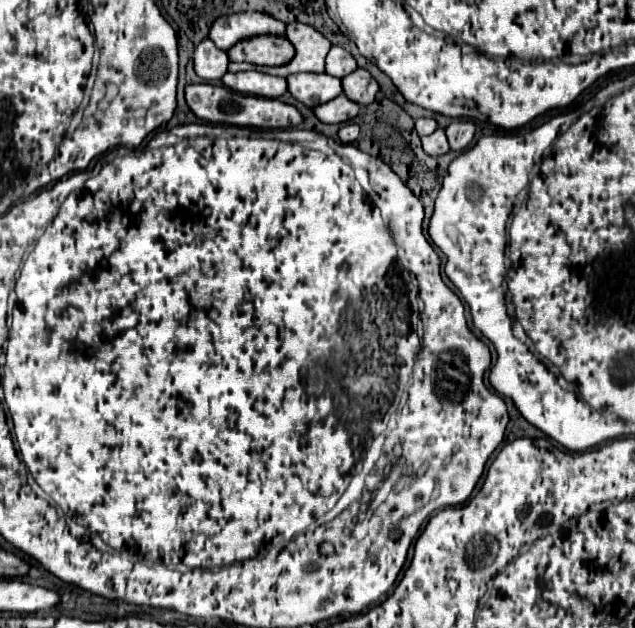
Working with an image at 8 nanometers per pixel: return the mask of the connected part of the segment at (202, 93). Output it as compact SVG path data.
M190 84L186 86L186 104L196 114L196 118L212 124L232 124L232 126L254 126L254 128L292 128L302 124L300 112L280 100L254 98L238 94L224 86L214 84Z

